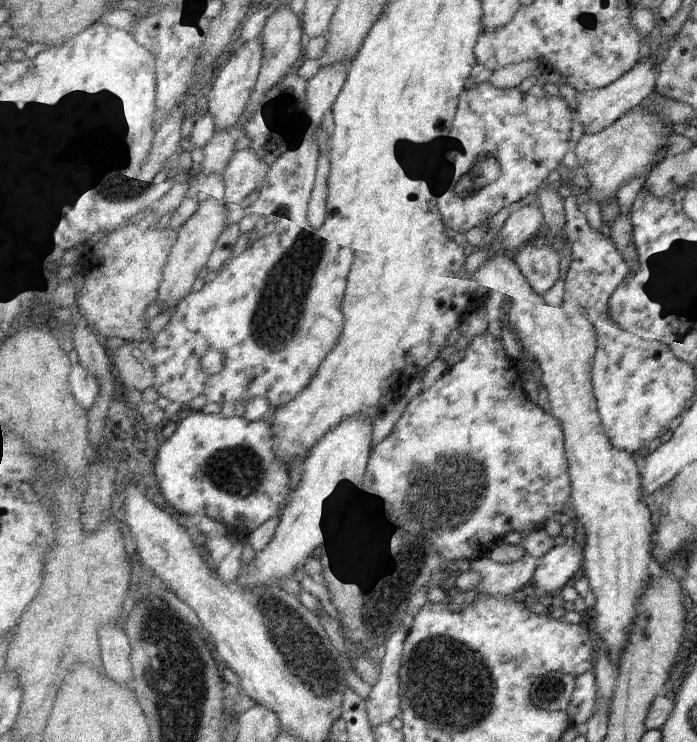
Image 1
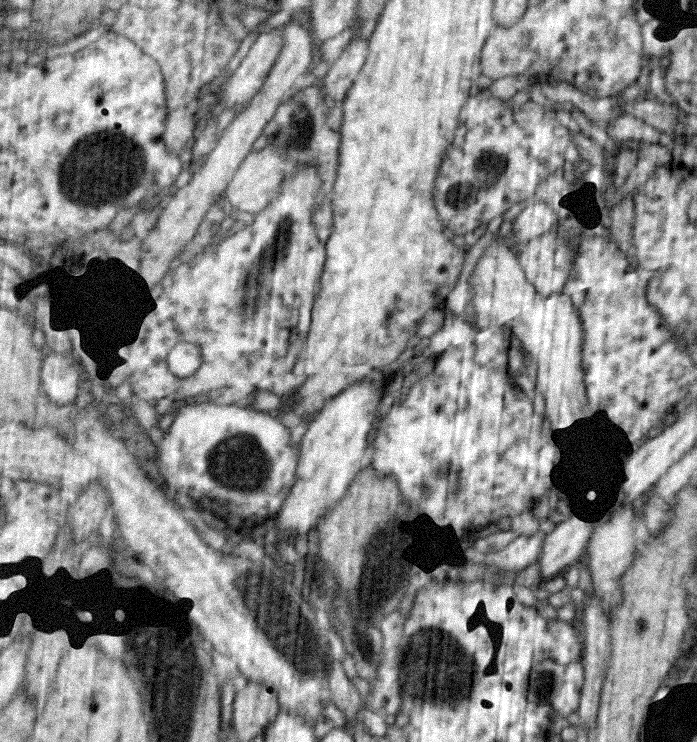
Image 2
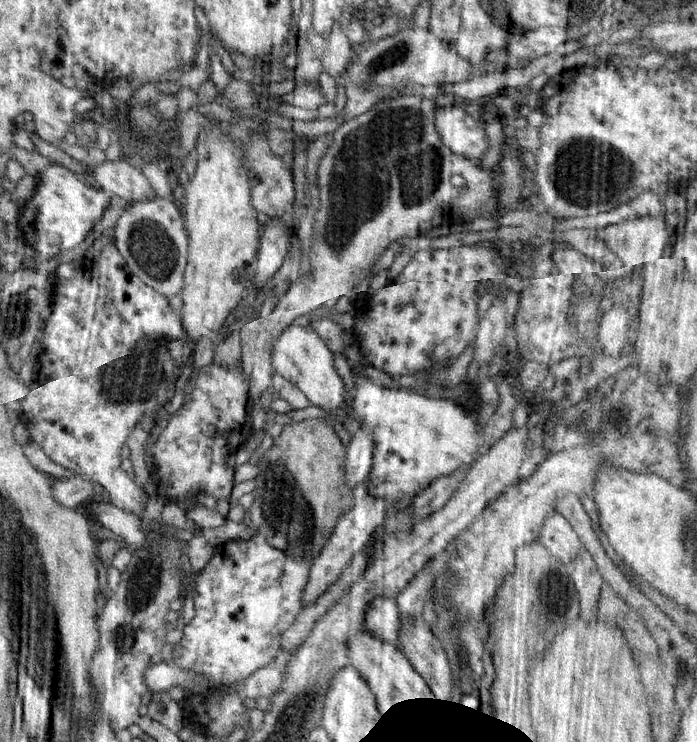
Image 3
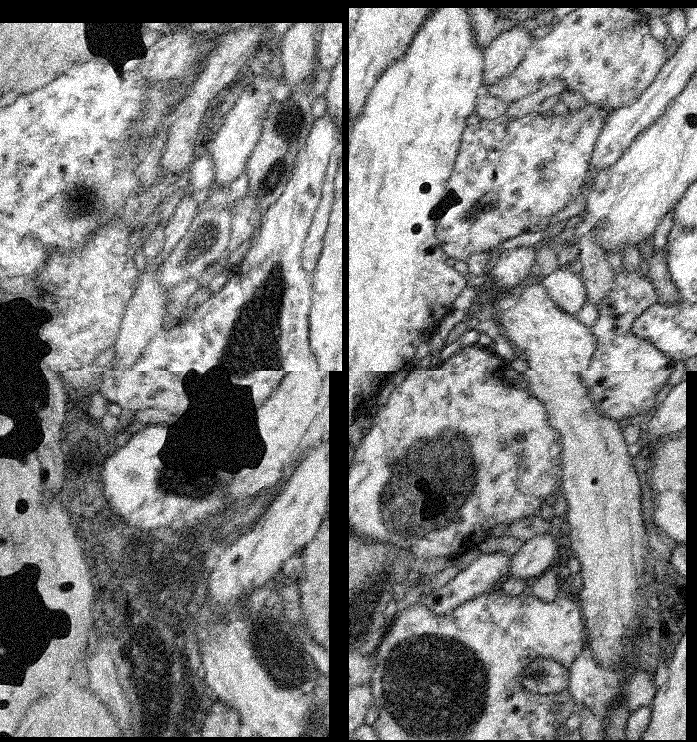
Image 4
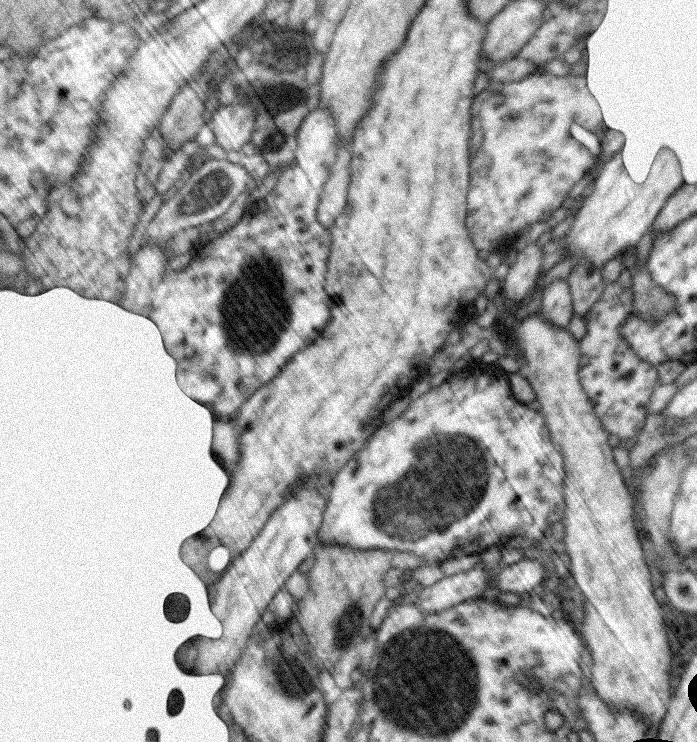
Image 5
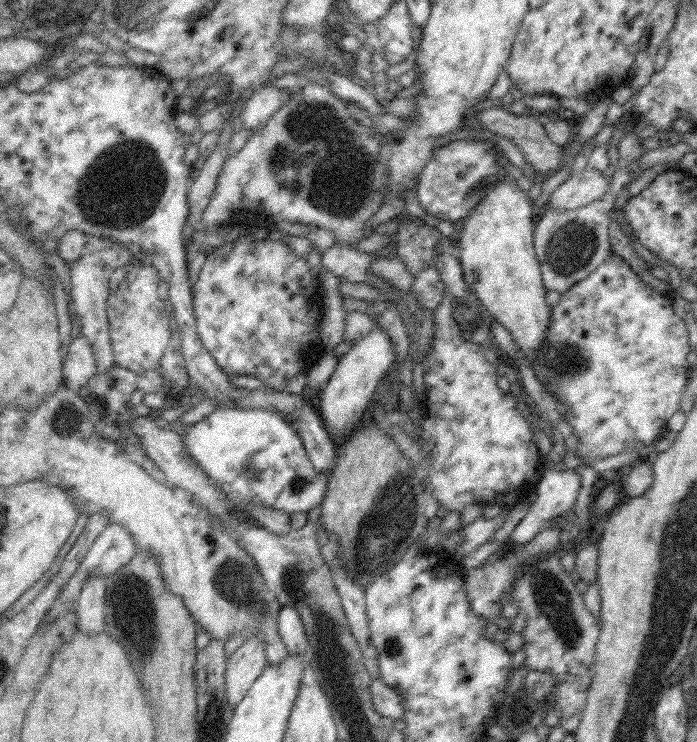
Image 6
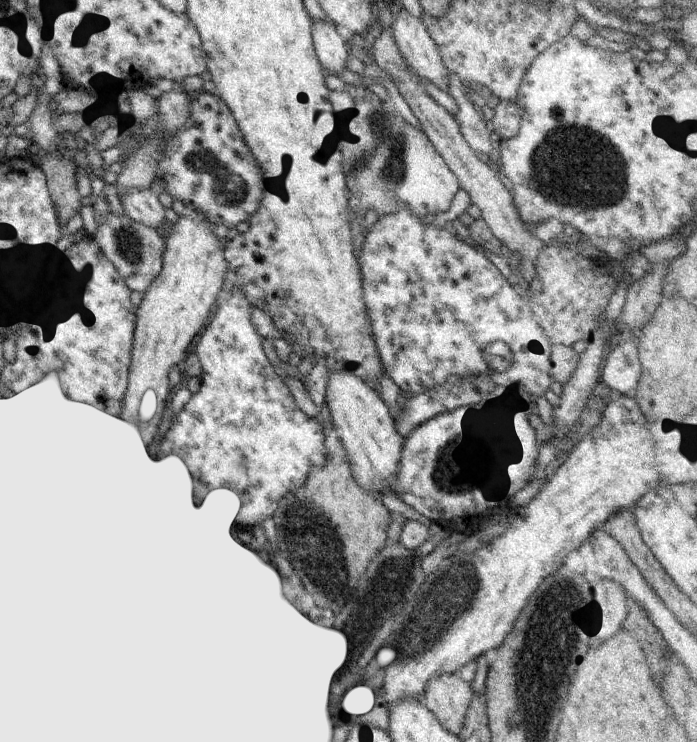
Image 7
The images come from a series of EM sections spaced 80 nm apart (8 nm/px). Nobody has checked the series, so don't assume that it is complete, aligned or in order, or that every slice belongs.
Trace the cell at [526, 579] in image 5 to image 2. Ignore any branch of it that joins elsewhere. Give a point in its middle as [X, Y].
[566, 544]

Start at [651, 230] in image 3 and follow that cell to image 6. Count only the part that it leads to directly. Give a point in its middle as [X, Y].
[89, 279]

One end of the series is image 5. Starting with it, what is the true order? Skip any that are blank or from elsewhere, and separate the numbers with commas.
5, 4, 1, 2, 7, 6, 3

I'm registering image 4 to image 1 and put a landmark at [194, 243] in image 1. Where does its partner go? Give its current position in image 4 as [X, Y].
[157, 283]

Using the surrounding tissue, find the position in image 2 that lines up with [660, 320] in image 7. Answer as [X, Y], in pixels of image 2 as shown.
[24, 323]

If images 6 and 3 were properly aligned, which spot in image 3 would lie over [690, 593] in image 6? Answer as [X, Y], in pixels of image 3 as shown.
[14, 602]

